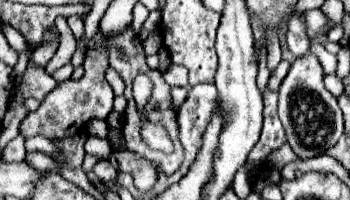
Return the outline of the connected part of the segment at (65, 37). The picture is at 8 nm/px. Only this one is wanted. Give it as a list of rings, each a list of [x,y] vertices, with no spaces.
[[[56,18],[56,28],[60,32],[60,46],[58,46],[56,54],[52,56],[52,60],[48,62],[48,66],[44,68],[46,74],[52,74],[60,66],[68,64],[70,58],[72,58],[72,54],[74,54],[74,50],[76,50],[76,38],[72,36],[72,30],[68,28],[66,18]]]

